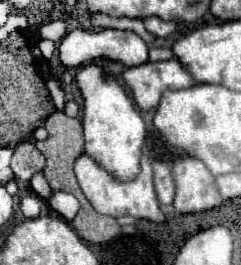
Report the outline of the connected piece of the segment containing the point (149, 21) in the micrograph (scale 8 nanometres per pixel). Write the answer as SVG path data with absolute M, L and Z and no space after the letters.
M146 17L144 25L146 25L148 33L152 33L156 37L168 37L170 33L176 31L178 21L162 21L160 17Z

